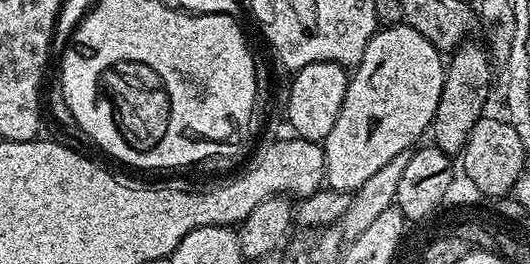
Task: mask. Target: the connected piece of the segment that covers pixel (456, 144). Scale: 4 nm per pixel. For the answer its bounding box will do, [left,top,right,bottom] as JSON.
[431,41,492,157]

